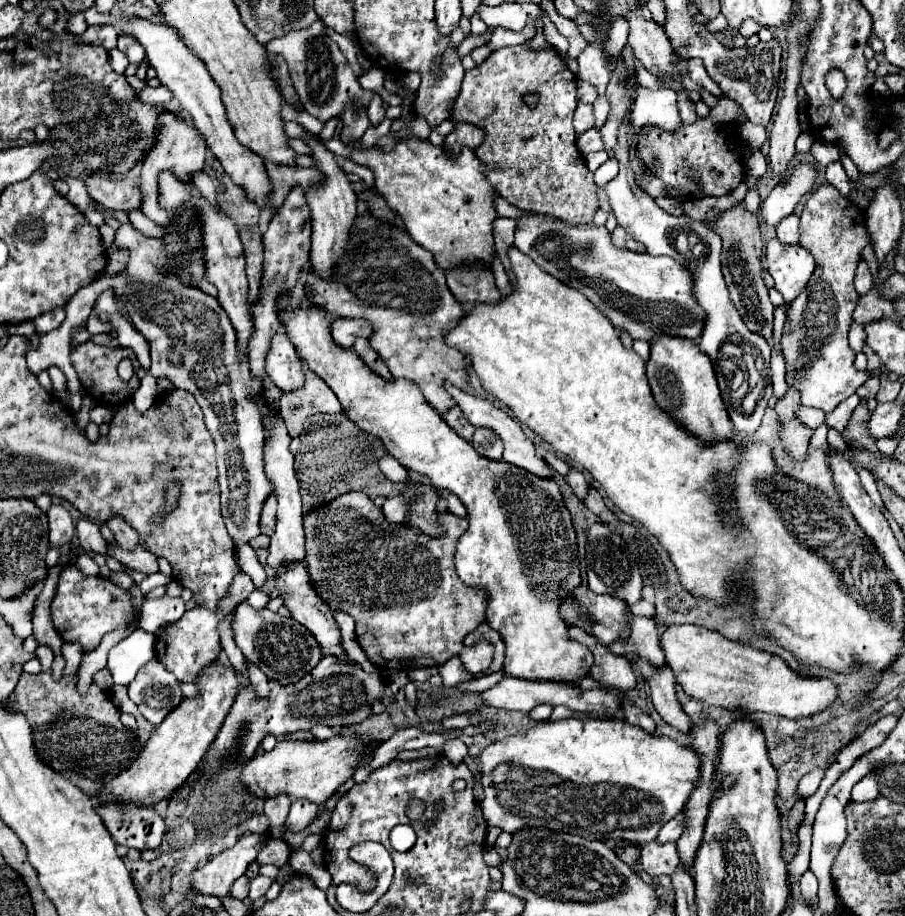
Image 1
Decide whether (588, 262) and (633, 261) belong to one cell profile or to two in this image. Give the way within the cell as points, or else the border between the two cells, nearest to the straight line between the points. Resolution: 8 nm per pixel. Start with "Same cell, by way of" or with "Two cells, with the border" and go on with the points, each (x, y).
Same cell, by way of (610, 261)

